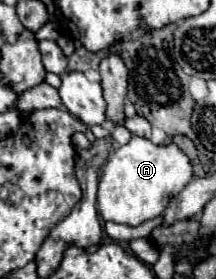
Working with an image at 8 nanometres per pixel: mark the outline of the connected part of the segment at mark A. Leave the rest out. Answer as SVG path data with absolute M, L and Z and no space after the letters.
M131 136L131 140L125 146L117 146L101 166L97 192L99 212L103 220L137 226L145 220L161 216L167 202L171 202L171 198L179 194L191 178L193 164L175 142L153 144L147 138Z

